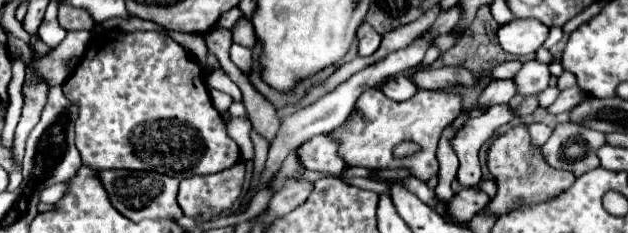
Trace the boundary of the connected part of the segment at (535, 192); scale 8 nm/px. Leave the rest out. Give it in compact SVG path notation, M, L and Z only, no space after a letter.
M527 126L511 128L505 136L499 136L491 146L487 160L489 160L491 174L497 178L497 194L483 212L491 212L497 216L509 212L515 204L523 204L523 202L531 204L531 202L549 200L561 194L563 190L567 190L575 182L575 176L571 172L555 170L543 162L541 152L533 150L529 144Z

